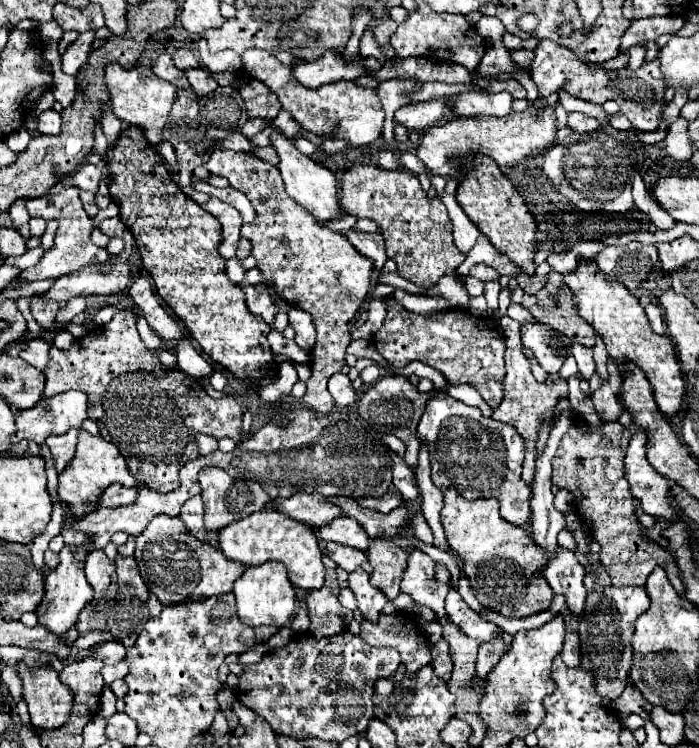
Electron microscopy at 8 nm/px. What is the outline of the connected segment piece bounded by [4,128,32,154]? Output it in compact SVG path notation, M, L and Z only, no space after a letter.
M20 128L20 130L12 132L4 142L8 144L8 148L10 148L10 150L14 150L14 152L18 154L18 152L24 152L24 150L28 148L30 138L32 138L32 136L28 134L28 130L26 130L26 128Z

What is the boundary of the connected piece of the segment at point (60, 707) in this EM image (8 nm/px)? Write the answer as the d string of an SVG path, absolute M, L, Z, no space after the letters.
M16 664L24 682L24 700L28 704L30 722L36 730L56 730L68 722L72 710L72 694L58 680L50 666L30 668Z

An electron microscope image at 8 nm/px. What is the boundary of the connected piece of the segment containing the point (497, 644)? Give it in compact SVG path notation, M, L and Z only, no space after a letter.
M494 640L494 642L484 642L480 652L478 652L478 662L476 662L476 676L480 680L486 680L488 672L494 668L496 660L500 660L500 656L506 652L506 646L502 640Z

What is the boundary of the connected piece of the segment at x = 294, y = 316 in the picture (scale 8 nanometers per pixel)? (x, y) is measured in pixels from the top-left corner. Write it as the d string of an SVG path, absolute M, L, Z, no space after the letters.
M292 308L290 310L290 324L294 326L296 330L296 344L306 350L306 352L312 352L314 344L316 344L316 330L314 330L314 324L312 324L312 316L300 308Z

